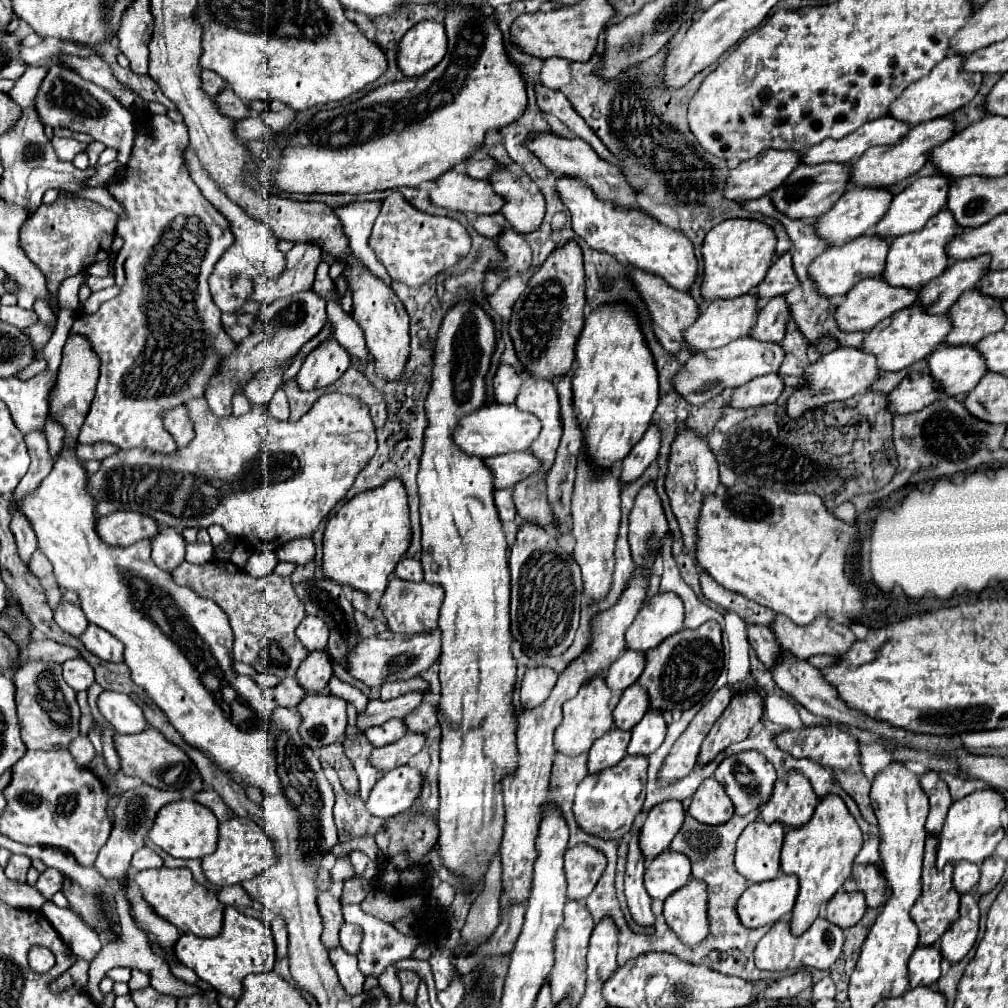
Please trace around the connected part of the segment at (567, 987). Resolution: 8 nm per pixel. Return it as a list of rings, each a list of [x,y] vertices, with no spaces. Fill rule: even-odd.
[[[568,901],[564,907],[564,923],[560,925],[558,933],[556,933],[556,945],[554,945],[554,953],[556,953],[556,961],[554,961],[554,969],[548,977],[550,987],[552,987],[552,1001],[558,1003],[564,999],[566,993],[572,993],[572,1007],[576,1007],[576,1003],[580,1001],[582,993],[584,993],[584,981],[586,981],[586,949],[588,949],[588,939],[590,933],[594,929],[594,921],[592,915],[588,913],[584,903],[576,903],[576,901]]]

